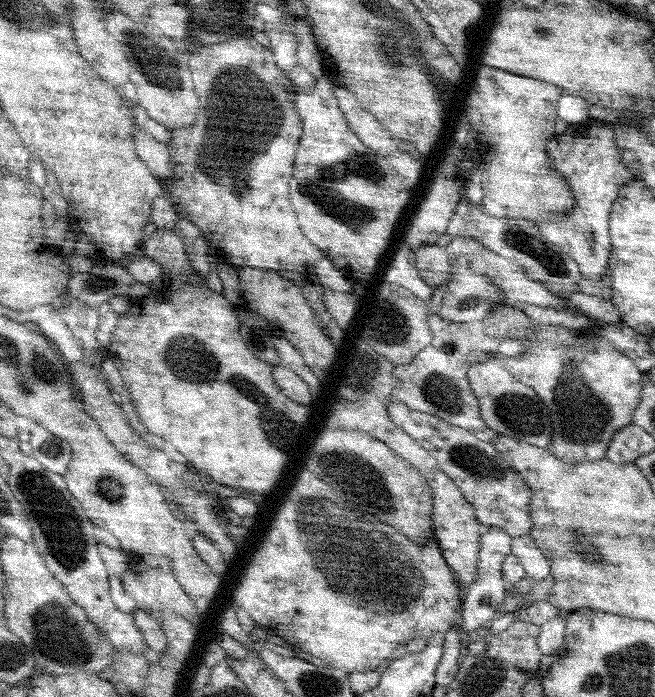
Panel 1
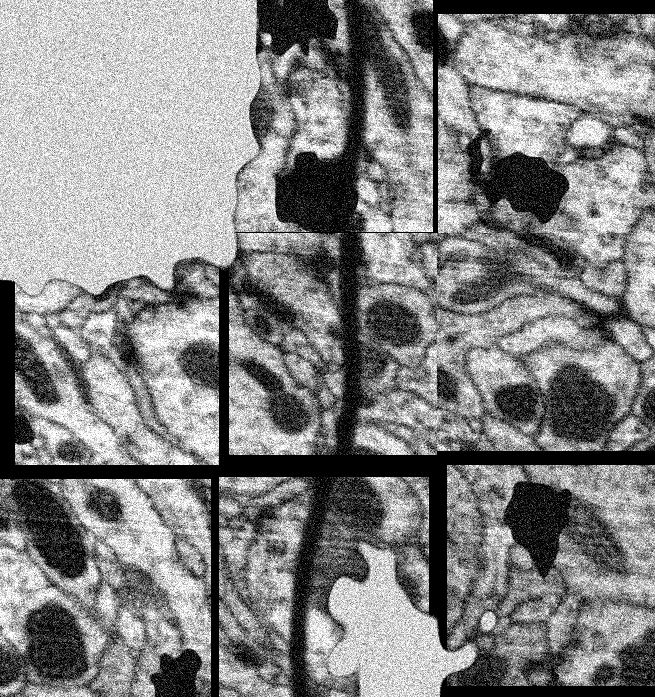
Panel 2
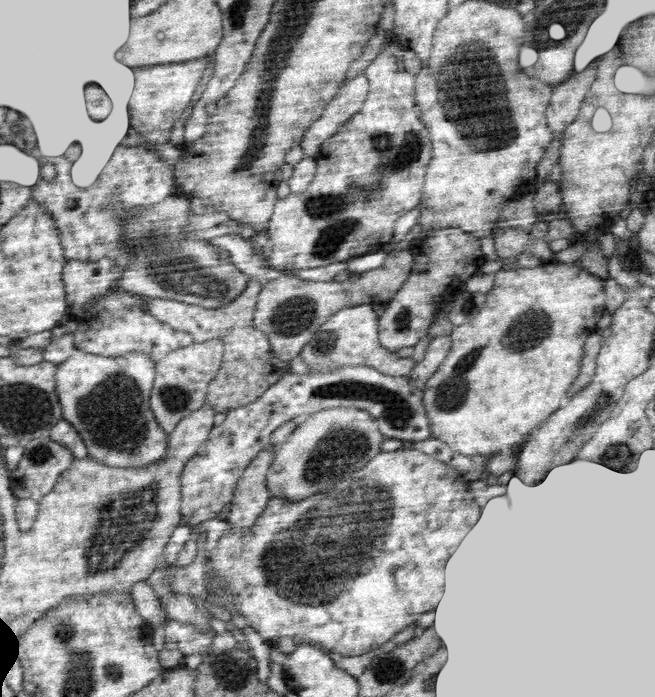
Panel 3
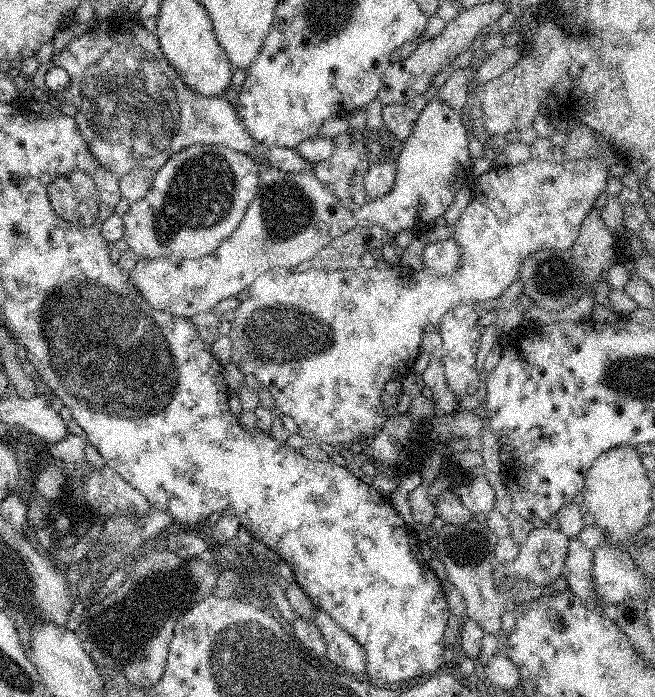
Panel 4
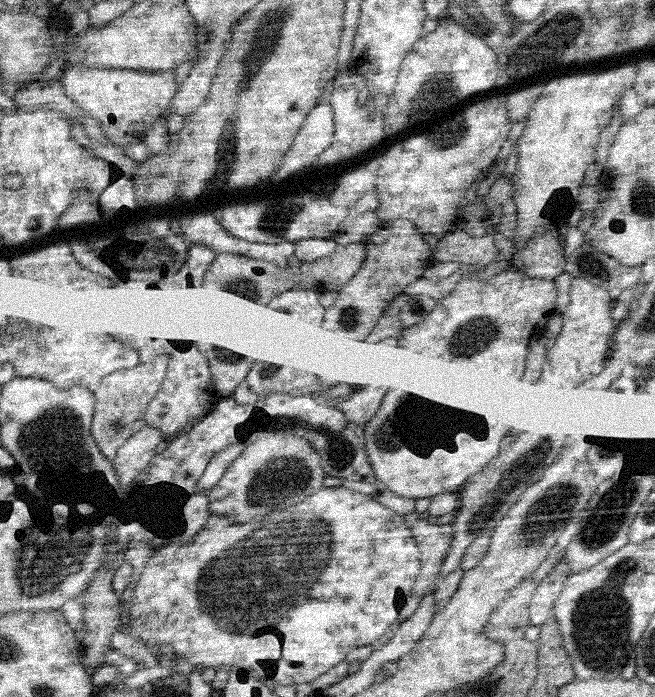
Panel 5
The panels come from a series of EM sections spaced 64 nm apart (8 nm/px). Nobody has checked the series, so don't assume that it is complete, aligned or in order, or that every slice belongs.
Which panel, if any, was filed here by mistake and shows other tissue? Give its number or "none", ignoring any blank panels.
4

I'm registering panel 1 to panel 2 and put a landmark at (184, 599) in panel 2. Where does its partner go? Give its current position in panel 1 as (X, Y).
(201, 596)

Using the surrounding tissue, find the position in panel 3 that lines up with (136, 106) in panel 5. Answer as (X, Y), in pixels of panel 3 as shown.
(168, 96)

